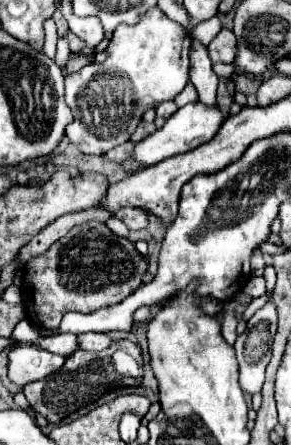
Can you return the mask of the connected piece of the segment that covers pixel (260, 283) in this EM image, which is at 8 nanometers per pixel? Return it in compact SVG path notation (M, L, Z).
M251 276L243 290L245 290L249 296L253 296L253 298L265 294L265 290L267 290L267 286L265 286L265 278L263 278L263 276Z

